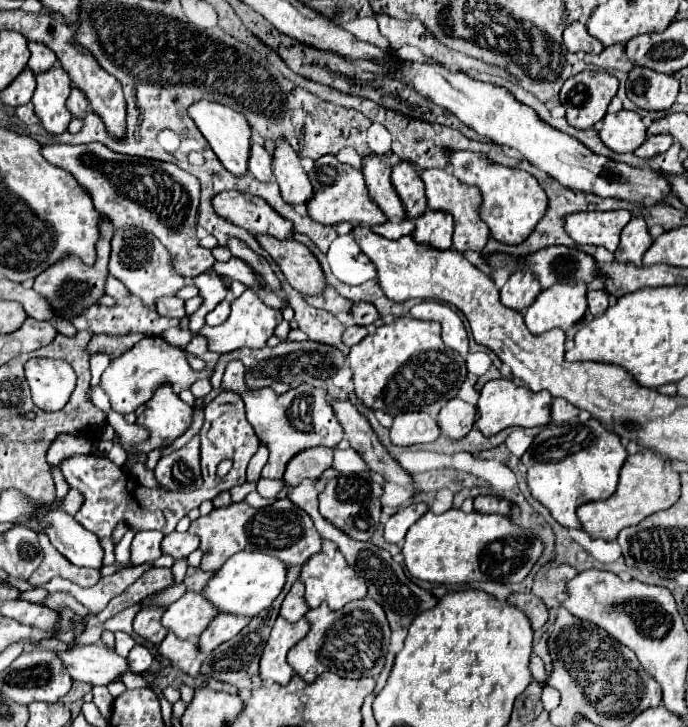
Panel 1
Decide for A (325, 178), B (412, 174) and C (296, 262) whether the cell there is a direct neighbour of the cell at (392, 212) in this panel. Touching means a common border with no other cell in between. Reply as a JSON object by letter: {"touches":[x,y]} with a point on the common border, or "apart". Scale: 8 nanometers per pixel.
{"A":{"touches":[369,195]},"B":{"touches":[397,193]},"C":"apart"}

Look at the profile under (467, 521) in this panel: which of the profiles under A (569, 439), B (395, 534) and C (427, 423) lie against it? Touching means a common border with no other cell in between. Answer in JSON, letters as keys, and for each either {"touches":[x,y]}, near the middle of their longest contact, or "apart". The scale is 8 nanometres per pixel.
{"A":"apart","B":{"touches":[413,524]},"C":"apart"}

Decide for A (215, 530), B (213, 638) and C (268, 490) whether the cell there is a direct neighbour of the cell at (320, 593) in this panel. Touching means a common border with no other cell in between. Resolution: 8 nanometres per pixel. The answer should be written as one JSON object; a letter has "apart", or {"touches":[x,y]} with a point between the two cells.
{"A":{"touches":[310,556]},"B":"apart","C":"apart"}

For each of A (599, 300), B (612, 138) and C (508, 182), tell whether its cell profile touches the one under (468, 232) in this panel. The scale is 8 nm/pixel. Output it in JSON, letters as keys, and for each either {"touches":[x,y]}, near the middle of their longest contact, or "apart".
{"A":"apart","B":"apart","C":{"touches":[481,198]}}

